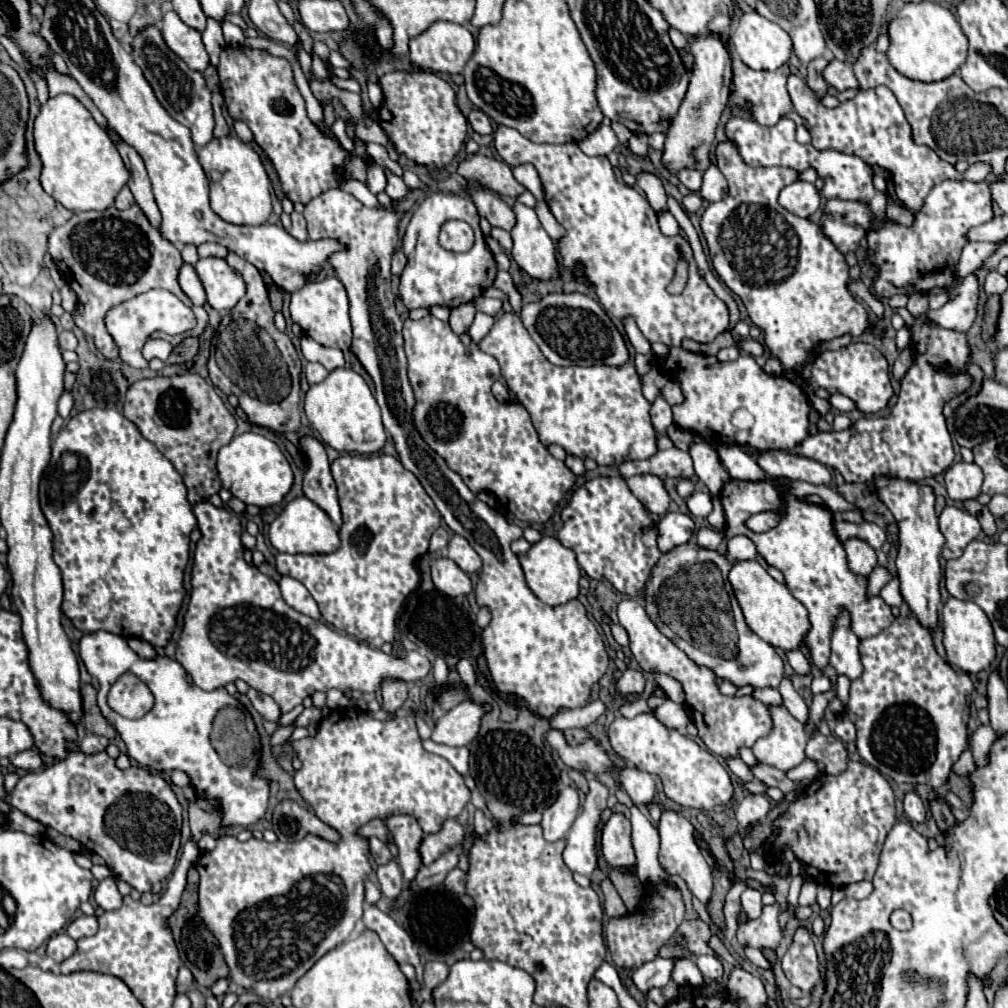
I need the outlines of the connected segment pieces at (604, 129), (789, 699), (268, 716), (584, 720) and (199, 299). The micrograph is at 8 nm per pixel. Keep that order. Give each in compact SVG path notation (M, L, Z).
M600 124L600 126L596 128L596 132L590 134L588 138L584 138L578 146L580 146L580 150L582 150L586 156L588 156L590 152L592 152L592 156L608 156L610 152L616 150L618 138L616 138L616 134L612 132L610 126Z
M788 676L782 678L778 690L780 690L782 698L784 698L784 706L788 708L788 712L790 712L796 720L800 720L802 724L806 724L806 722L808 722L808 706L806 706L806 702L802 700L802 696L794 690L794 686L792 686L792 682L790 682Z
M250 688L250 690L248 690L248 698L250 698L250 702L254 704L254 708L262 714L264 720L278 720L278 718L280 718L280 708L278 708L278 704L276 704L270 696L260 694L258 690Z
M600 700L589 701L582 708L574 708L574 710L558 710L556 716L552 716L550 726L558 728L558 730L566 730L566 728L586 728L592 720L596 720L598 716L606 712L606 706Z
M182 262L180 266L180 272L178 272L178 284L180 288L184 290L184 294L196 304L196 306L204 306L206 304L206 292L204 292L204 286L194 270L192 264L186 264Z

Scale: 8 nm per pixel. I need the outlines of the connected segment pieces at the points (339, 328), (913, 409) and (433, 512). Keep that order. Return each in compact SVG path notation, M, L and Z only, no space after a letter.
M328 276L322 282L310 282L306 288L292 294L290 302L292 320L304 330L306 336L314 338L322 346L348 350L352 342L352 326L348 318L348 296L342 282L336 276Z
M896 308L896 314L912 326L914 366L902 378L894 408L884 418L862 416L844 432L818 432L806 438L798 448L790 450L836 468L846 482L870 482L876 476L916 482L942 474L954 460L952 438L942 416L942 406L958 392L964 392L972 380L966 374L948 376L936 370L942 366L964 368L970 362L966 336L954 330L938 328L926 318L914 320L906 308Z
M344 454L332 462L332 476L338 486L344 518L340 528L342 546L334 554L276 554L276 570L282 576L300 580L318 602L322 618L336 630L344 630L346 634L380 648L386 642L394 642L398 610L420 582L416 560L428 552L430 536L442 524L442 518L418 478L402 468L400 460L394 456L372 454L368 458L352 460L352 454Z

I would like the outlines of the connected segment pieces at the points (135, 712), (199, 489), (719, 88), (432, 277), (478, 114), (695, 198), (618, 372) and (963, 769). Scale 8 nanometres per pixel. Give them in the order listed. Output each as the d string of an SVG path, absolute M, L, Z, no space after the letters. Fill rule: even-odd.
M132 674L120 676L108 693L108 704L112 710L122 714L124 718L142 718L154 706L154 697L146 684L136 680Z
M182 374L134 382L126 392L124 416L172 462L184 478L192 506L208 502L210 496L222 488L216 472L216 456L218 450L234 438L236 420L228 412L224 400L216 394L214 386L202 376Z
M702 34L702 36L690 38L688 48L696 58L696 64L692 68L690 88L688 88L686 100L684 100L678 116L672 120L670 132L666 136L664 152L662 152L662 164L666 166L666 170L670 174L678 174L684 168L692 168L692 170L700 170L700 172L710 168L714 132L716 132L720 114L726 108L728 94L730 94L732 66L730 66L730 54L726 50L726 44L720 38Z
M434 192L424 198L424 202L412 214L412 220L410 220L406 234L404 234L404 240L402 240L402 248L408 256L408 264L406 264L404 272L400 274L400 288L398 290L400 290L402 302L408 310L430 308L436 304L446 306L446 308L456 308L460 304L472 302L474 298L482 296L482 292L494 284L496 262L494 262L492 252L486 248L478 220L480 220L478 210L474 208L472 200L466 196ZM450 218L464 220L474 228L474 236L476 236L474 246L464 254L442 250L442 246L438 244L440 226Z
M472 110L468 114L468 122L474 128L474 132L478 134L492 134L492 126L490 126L490 118L482 112L482 110Z
M690 192L688 196L684 196L682 204L684 204L686 212L690 212L690 214L692 214L692 212L698 212L698 210L702 208L702 196L696 194L696 192Z
M504 314L494 322L494 328L488 332L488 336L480 342L480 348L494 356L502 368L502 378L506 380L508 388L516 394L516 398L522 402L522 406L528 410L532 424L540 436L540 442L544 446L558 444L568 454L574 454L578 458L592 458L602 466L614 466L626 460L646 460L656 454L656 436L654 426L650 422L650 402L642 396L640 388L640 376L634 368L634 364L626 362L622 366L554 366L550 364L544 354L540 352L538 344L530 338L524 324L516 314Z
M968 746L966 752L962 754L962 758L958 760L958 764L954 764L954 772L960 774L960 776L964 776L964 774L970 774L974 768L976 768L976 766L974 766L974 760L972 760L972 750L970 750L970 746Z

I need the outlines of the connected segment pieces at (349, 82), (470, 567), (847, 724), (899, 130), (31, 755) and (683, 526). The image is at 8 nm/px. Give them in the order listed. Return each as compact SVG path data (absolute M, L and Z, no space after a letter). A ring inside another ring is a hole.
M333 76L330 78L330 81L339 89L348 90L355 93L360 93L361 91L359 83L354 79L341 79Z
M454 534L448 542L448 548L446 548L446 556L450 560L454 560L466 574L472 574L472 572L478 572L482 568L482 560L480 556L476 554L476 550L468 544L466 538Z
M846 714L838 720L834 732L836 732L836 736L838 736L840 740L844 740L844 742L854 742L854 740L856 740L856 728L854 728L854 724L850 722L850 718L848 718Z
M798 76L788 78L788 92L794 102L794 110L810 124L812 146L818 150L838 148L840 152L860 156L868 166L880 166L890 172L894 192L898 200L910 208L910 212L918 212L924 206L928 192L944 182L944 180L970 180L984 182L990 174L988 164L972 164L966 172L958 172L952 164L938 158L938 154L926 146L918 146L912 140L910 124L904 118L904 112L896 100L896 96L886 88L878 86L872 90L860 90L852 100L840 102L836 108L826 108L808 88L806 80Z
M34 748L24 750L24 752L16 754L16 756L12 756L12 758L10 758L10 762L12 762L18 770L22 770L22 772L38 770L38 768L42 768L42 764L44 764L44 762L42 762L40 752L38 752L38 750L34 750Z
M668 512L662 516L658 524L658 548L662 552L670 552L672 548L686 544L692 538L694 522L690 516L680 512Z

